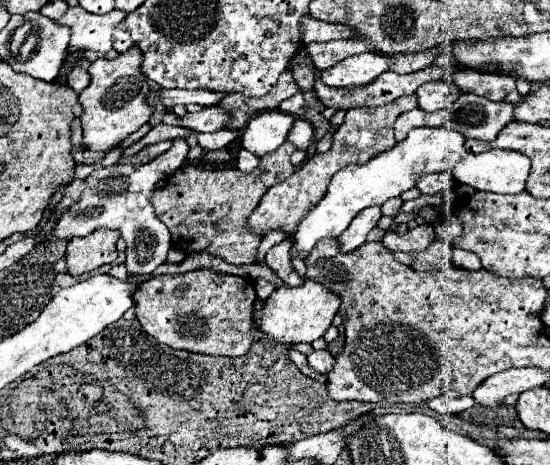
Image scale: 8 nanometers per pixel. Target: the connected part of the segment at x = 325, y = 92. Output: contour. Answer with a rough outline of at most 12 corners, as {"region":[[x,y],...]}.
{"region":[[455,67],[385,71],[357,89],[333,89],[315,78],[325,107],[377,107],[413,95],[423,83],[447,79]]}

